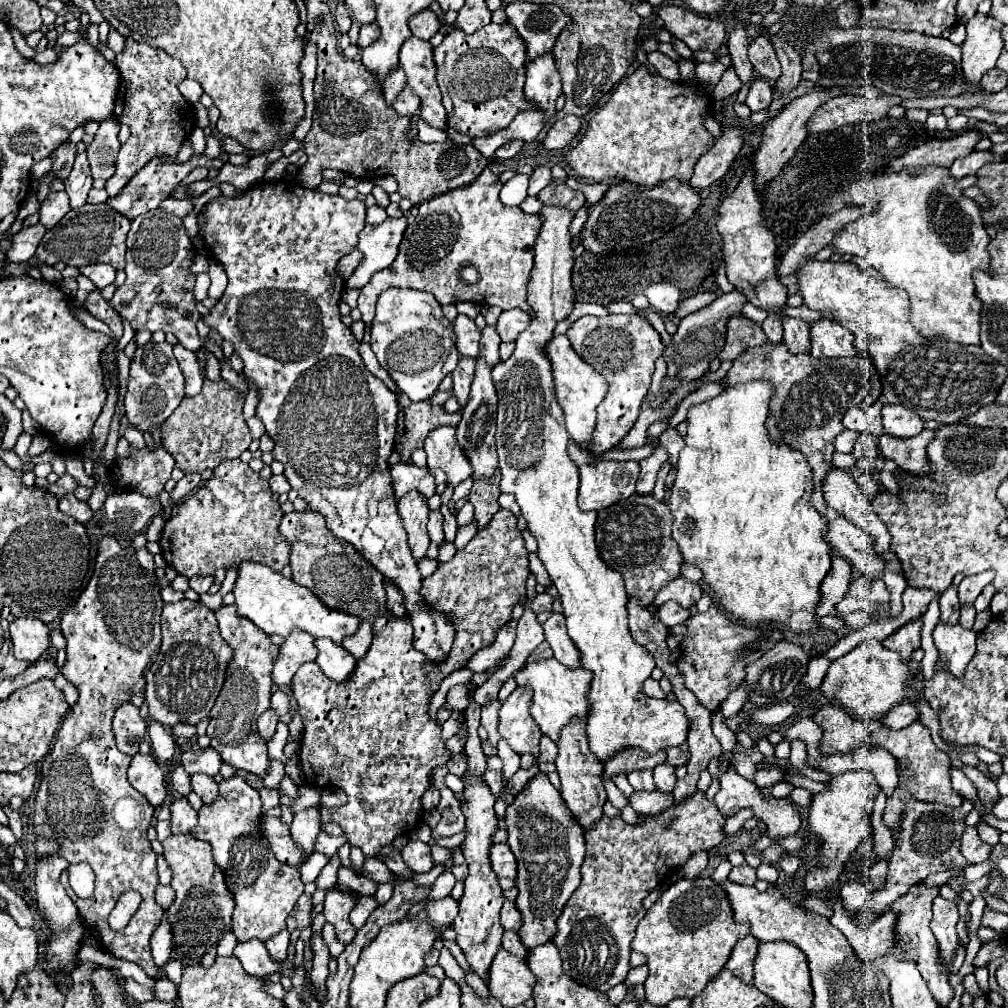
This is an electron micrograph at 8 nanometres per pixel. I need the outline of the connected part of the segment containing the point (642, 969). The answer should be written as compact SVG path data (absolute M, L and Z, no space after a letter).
M640 965L640 967L630 969L626 983L628 983L628 985L638 985L638 983L644 983L646 977L648 977L648 965Z

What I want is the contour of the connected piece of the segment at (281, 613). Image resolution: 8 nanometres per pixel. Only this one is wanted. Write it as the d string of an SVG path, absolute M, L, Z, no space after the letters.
M260 563L240 565L238 579L234 585L234 595L236 595L238 613L254 621L268 635L288 637L294 629L300 629L300 631L310 633L316 639L328 637L336 645L340 645L344 637L352 637L356 633L358 623L360 623L360 617L352 617L350 613L342 613L342 611L326 607L314 593L310 593L310 589L300 587L292 579L282 577L280 573Z

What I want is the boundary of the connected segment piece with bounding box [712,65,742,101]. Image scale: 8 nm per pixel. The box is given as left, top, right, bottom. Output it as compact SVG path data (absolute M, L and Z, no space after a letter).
M730 65L730 67L724 71L724 75L722 75L722 79L718 81L718 85L714 87L712 97L714 97L716 101L722 101L722 99L726 99L726 97L738 93L740 87L742 87L742 83L740 83L740 79L738 79L734 67Z

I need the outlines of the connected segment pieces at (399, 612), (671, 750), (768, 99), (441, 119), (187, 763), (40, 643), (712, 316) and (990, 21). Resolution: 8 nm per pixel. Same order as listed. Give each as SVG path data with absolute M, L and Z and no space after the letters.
M386 581L384 585L387 596L387 609L390 610L395 617L404 617L406 610L403 604L404 597L402 597L402 593L400 593L390 581Z
M668 747L666 749L666 763L672 767L682 767L688 763L688 755L682 747Z
M756 79L746 97L746 105L750 107L750 111L762 111L768 109L770 103L772 103L772 83L764 79Z
M412 35L400 49L400 67L406 73L408 87L420 97L420 117L430 127L446 131L446 109L436 83L436 63L432 59L432 51L434 47L428 41Z
M206 747L206 749L192 749L182 753L182 765L186 769L186 773L194 775L194 773L206 773L206 775L216 775L220 771L222 759L220 753L216 753L216 749Z
M14 619L10 623L10 635L16 659L36 661L50 647L48 625L40 619Z
M732 291L732 293L724 293L720 295L714 303L710 303L708 307L702 307L700 311L684 317L678 325L678 331L672 335L670 345L666 345L664 349L664 361L668 365L666 375L668 377L680 377L682 383L686 381L694 381L698 377L702 377L710 365L710 361L714 361L718 357L718 353L724 347L724 337L726 337L726 321L738 313L742 309L742 303L746 301L746 297L740 291Z
M980 13L966 25L968 35L962 43L962 71L964 83L970 89L980 85L980 79L988 69L996 67L998 55L1002 51L1000 27L1000 21Z

